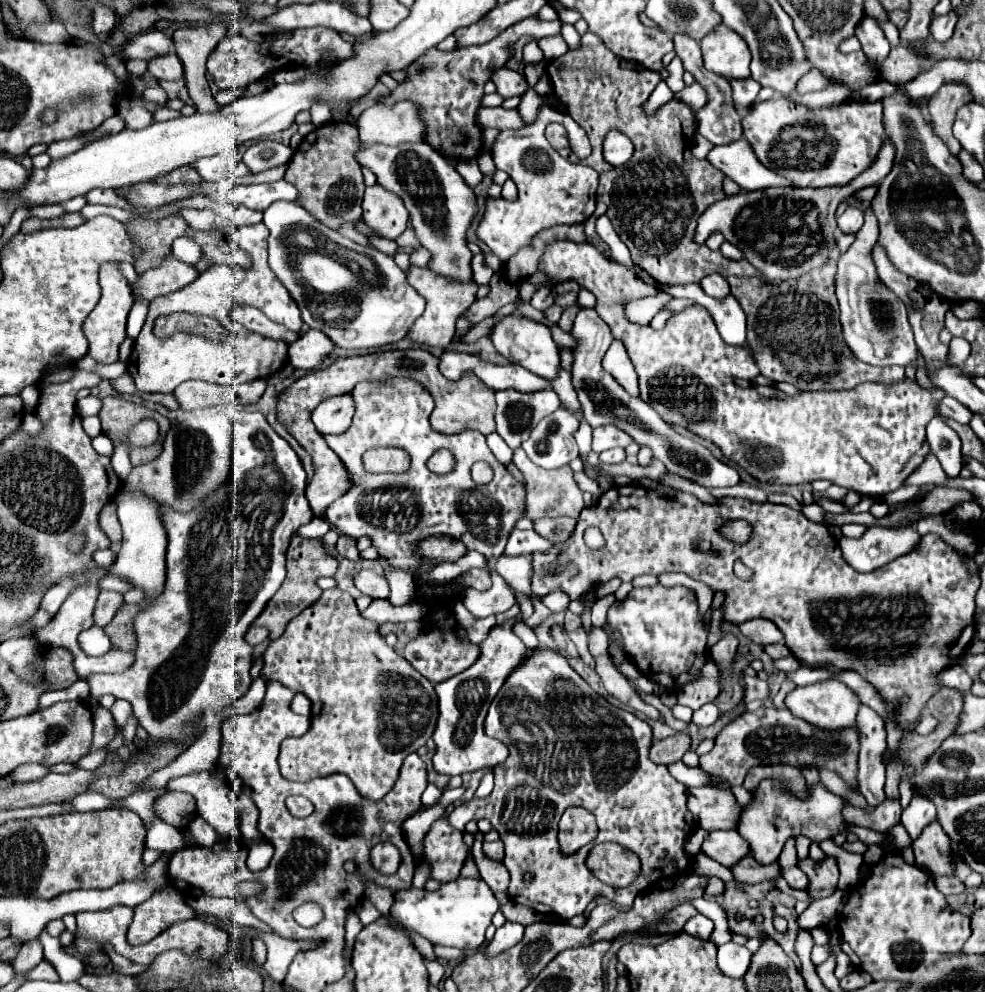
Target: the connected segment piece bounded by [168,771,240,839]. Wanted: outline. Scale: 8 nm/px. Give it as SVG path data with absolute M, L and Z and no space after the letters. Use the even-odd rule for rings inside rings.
M212 771L176 777L168 783L170 791L184 791L196 799L198 815L222 837L240 837L240 813L226 795L226 785Z

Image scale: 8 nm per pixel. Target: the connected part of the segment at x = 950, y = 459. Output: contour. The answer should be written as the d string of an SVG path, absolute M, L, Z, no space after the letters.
M934 417L926 427L926 437L930 443L930 451L938 457L942 467L950 477L956 477L962 469L962 453L960 453L960 439L954 429L944 425L940 417Z

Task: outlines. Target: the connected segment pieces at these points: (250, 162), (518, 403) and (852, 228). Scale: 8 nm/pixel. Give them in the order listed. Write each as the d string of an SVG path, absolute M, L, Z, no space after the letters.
M264 139L248 147L246 153L242 155L242 161L250 169L250 173L260 173L260 171L278 167L278 165L286 165L290 157L292 157L290 145L284 145L272 139Z
M504 389L496 391L496 405L496 433L510 449L518 449L540 419L560 409L560 399L552 389L536 393Z
M848 207L848 209L838 217L838 229L840 229L842 233L856 233L856 231L860 231L862 223L864 223L862 213L860 213L858 209L852 209L852 207Z

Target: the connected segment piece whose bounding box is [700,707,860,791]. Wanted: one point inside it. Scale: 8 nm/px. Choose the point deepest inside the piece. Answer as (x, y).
(768, 736)

